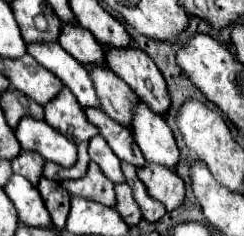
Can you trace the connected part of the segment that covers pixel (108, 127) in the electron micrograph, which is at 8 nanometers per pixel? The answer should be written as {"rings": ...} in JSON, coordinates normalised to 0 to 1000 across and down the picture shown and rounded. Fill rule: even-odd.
{"rings":[[[352,462],[352,496],[369,521],[385,521],[402,538],[410,572],[443,597],[443,614],[492,665],[492,682],[516,682],[549,708],[582,708],[598,691],[582,640],[549,606],[533,547],[516,547],[492,521],[475,521],[467,504],[451,504],[418,462]]]}

